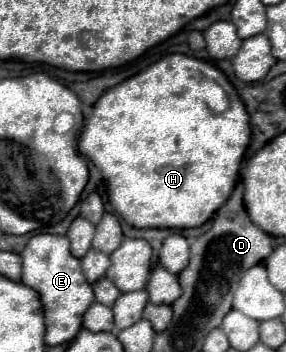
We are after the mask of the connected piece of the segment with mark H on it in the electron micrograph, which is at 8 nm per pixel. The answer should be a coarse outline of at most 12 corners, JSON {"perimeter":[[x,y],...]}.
{"perimeter":[[168,54],[107,89],[78,139],[113,209],[189,229],[229,199],[250,116]]}

